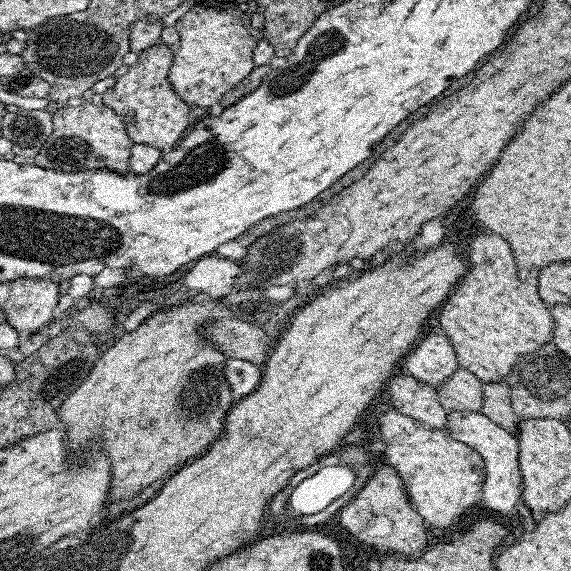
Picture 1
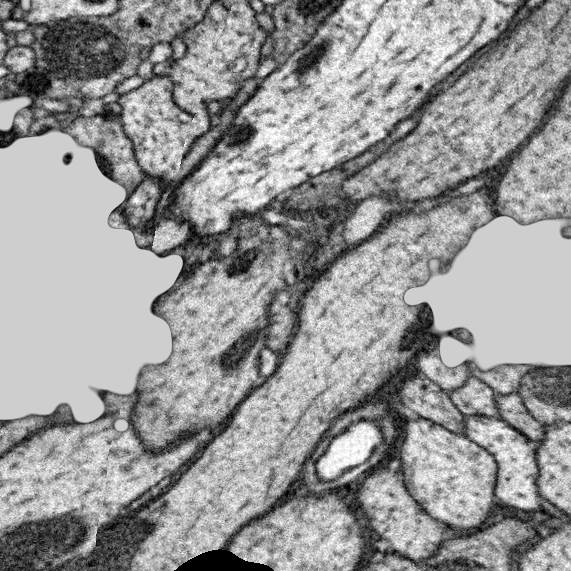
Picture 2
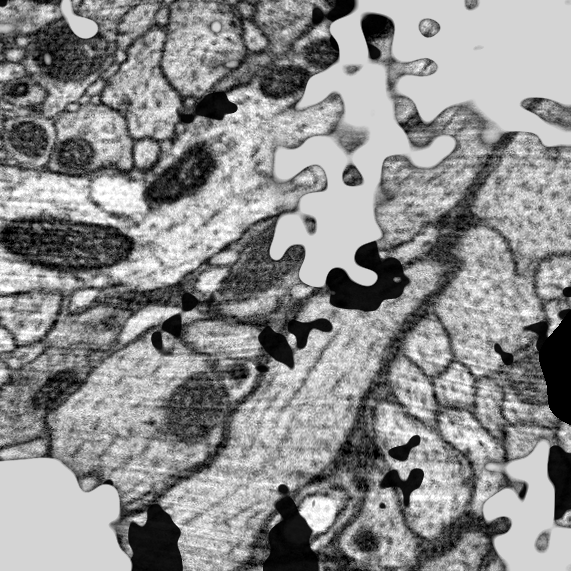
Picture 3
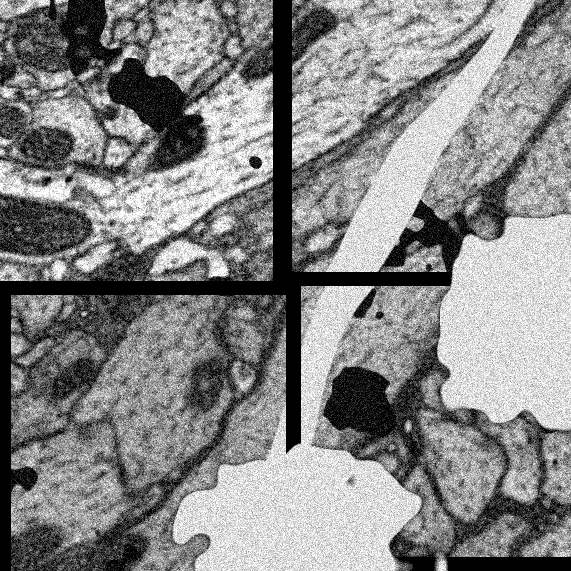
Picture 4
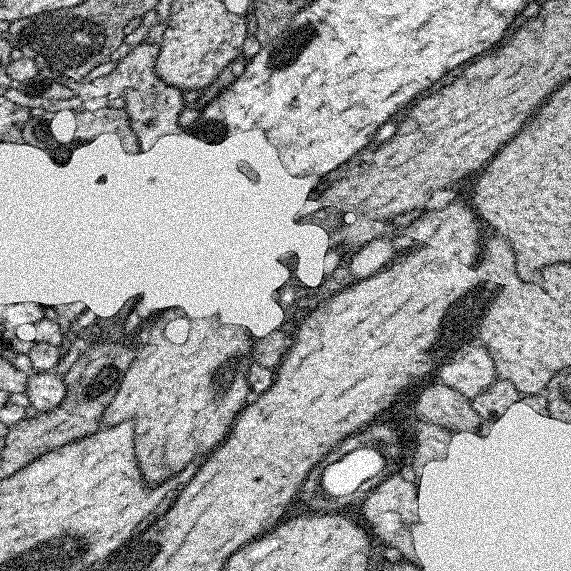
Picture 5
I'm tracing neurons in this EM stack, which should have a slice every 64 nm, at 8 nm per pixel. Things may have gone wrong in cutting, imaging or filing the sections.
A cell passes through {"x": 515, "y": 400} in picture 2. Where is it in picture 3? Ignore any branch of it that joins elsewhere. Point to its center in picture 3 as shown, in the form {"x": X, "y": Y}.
{"x": 488, "y": 396}

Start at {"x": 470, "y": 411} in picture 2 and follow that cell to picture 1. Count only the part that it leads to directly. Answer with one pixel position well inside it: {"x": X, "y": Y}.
{"x": 463, "y": 393}

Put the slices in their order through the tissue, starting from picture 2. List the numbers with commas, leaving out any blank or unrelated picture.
2, 5, 4, 1, 3

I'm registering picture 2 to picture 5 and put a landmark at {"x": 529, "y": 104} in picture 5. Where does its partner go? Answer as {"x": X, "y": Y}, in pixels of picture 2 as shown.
{"x": 535, "y": 98}

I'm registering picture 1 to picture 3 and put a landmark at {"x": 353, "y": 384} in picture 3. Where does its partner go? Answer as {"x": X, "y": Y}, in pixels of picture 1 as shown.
{"x": 348, "y": 396}

